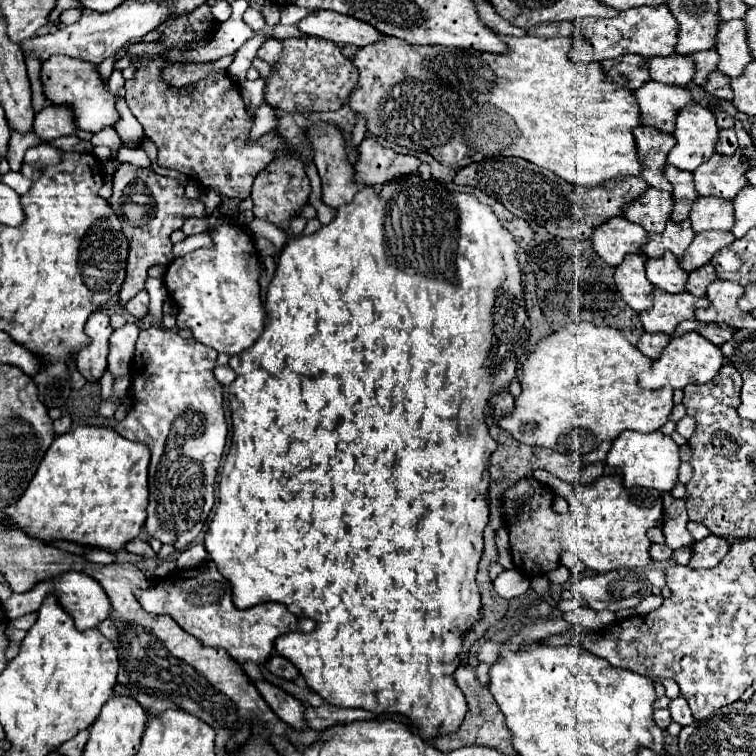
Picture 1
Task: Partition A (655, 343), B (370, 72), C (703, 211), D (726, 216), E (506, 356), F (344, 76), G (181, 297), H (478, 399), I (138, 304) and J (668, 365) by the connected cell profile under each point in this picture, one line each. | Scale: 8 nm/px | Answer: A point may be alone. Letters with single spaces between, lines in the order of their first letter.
A
B
C D
E H
F
G
I
J

